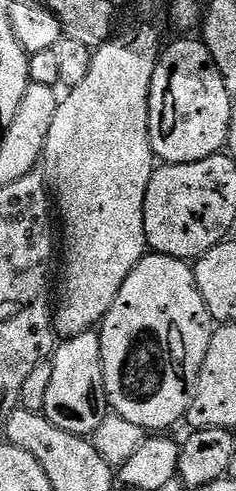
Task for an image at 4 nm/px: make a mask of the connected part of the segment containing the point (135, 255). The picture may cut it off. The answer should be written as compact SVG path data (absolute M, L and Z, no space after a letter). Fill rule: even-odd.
M151 25L120 28L107 42L94 50L89 76L73 87L59 102L57 115L49 126L49 139L43 148L45 180L53 194L57 213L63 216L61 233L67 236L67 266L63 269L63 294L58 294L55 331L60 338L76 337L94 330L113 307L117 291L129 279L142 257L146 257L145 191L157 168L157 158L149 139L149 95L153 71L159 62L159 33Z

